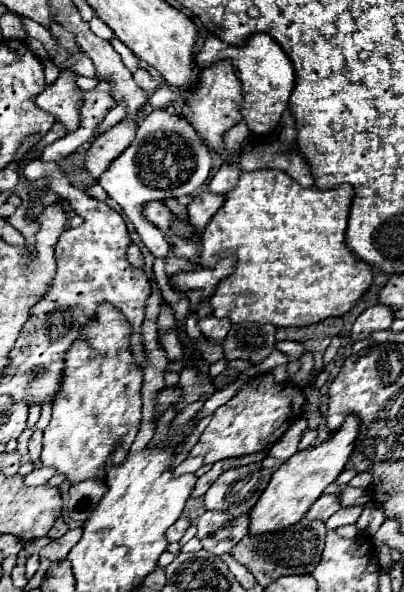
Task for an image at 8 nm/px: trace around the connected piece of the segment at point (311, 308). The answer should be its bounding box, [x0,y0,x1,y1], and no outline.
[200,171,372,327]

